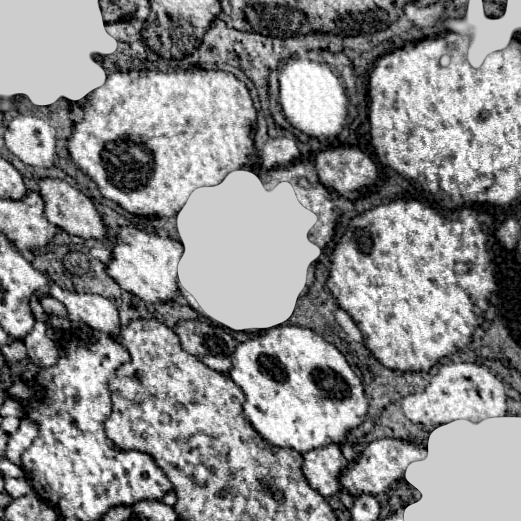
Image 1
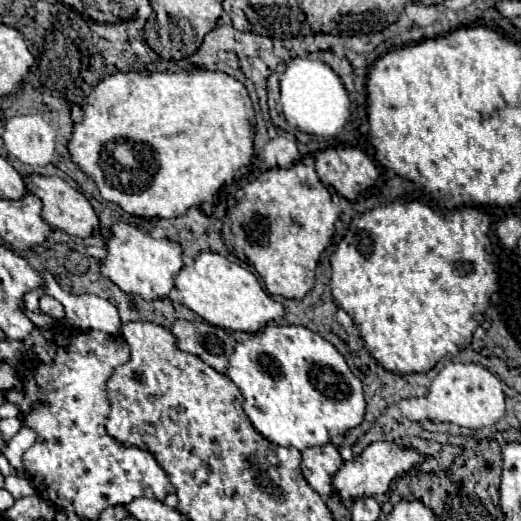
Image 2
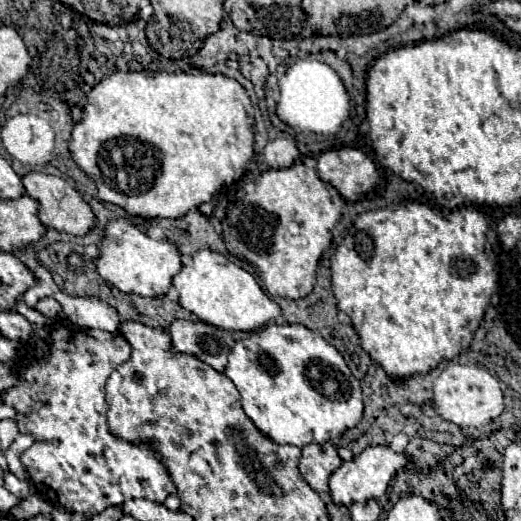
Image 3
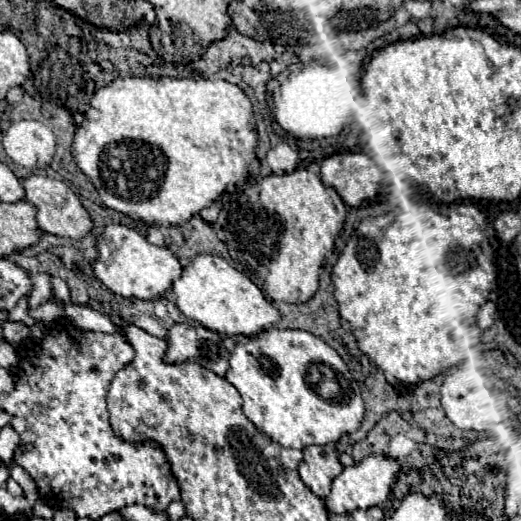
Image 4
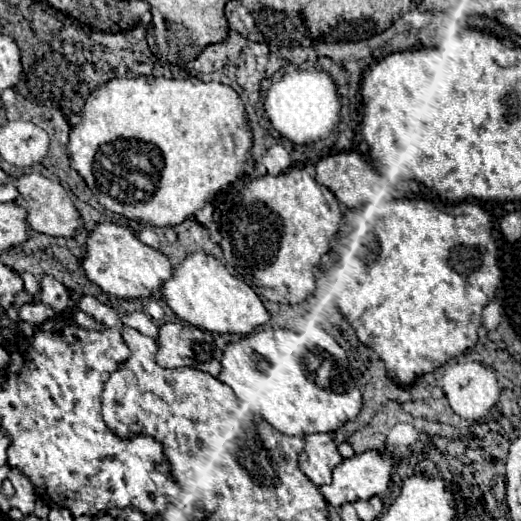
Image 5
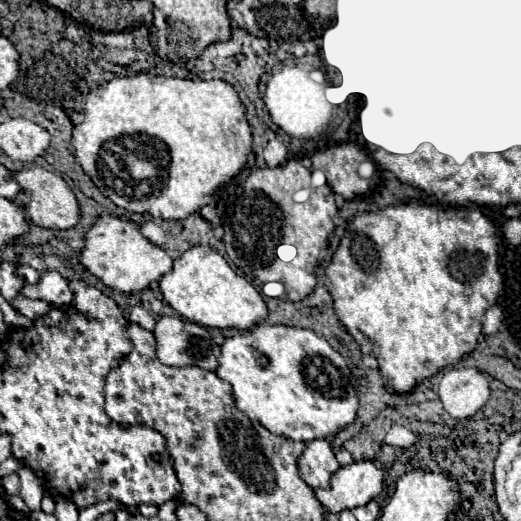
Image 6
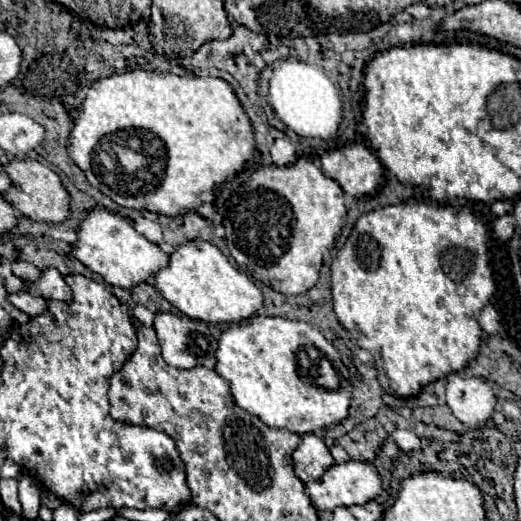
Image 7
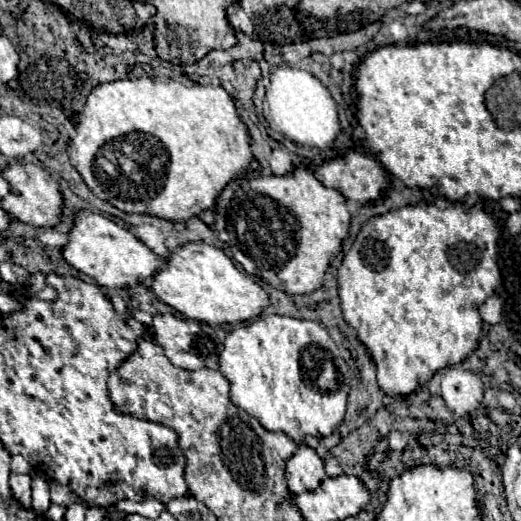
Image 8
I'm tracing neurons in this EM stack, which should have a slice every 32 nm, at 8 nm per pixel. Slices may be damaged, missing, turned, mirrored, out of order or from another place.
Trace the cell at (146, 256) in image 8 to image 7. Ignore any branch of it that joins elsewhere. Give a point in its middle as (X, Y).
(112, 246)

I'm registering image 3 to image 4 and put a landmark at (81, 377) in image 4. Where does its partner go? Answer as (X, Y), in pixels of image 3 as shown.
(79, 372)

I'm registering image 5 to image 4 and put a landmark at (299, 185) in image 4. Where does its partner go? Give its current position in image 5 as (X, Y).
(294, 185)

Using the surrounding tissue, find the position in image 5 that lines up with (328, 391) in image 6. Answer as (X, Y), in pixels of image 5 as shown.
(327, 383)

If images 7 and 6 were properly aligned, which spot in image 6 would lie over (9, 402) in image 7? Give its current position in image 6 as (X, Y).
(7, 399)

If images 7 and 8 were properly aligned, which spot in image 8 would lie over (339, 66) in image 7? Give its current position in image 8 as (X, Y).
(328, 69)

